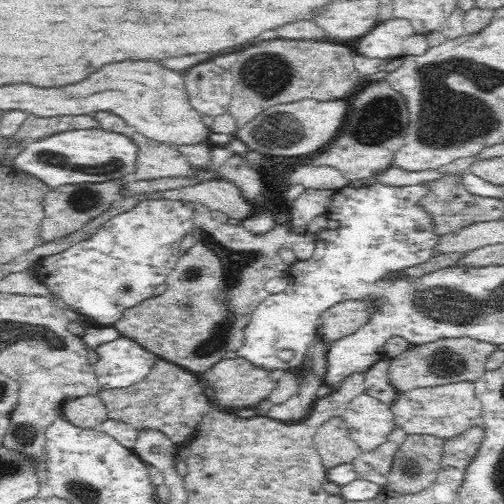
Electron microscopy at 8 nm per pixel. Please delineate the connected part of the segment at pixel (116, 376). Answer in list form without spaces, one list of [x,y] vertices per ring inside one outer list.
[[[122,336],[93,348],[92,352],[96,354],[92,368],[99,391],[134,386],[158,359]]]

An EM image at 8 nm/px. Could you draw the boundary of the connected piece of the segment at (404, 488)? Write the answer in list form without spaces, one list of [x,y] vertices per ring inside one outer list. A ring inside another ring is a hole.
[[[407,436],[387,476],[385,491],[413,495],[428,488],[437,479],[443,442],[433,436]]]

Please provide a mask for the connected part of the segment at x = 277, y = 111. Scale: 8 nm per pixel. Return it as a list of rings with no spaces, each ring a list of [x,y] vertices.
[[[300,100],[294,103],[274,106],[270,110],[260,113],[252,122],[238,127],[235,138],[242,141],[254,153],[262,156],[306,156],[312,152],[322,150],[339,135],[348,114],[347,102],[342,100]]]

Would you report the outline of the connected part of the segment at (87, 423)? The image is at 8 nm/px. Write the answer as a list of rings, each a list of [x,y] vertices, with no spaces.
[[[85,394],[84,397],[66,401],[61,412],[78,429],[94,429],[110,419],[106,405],[94,394]]]

